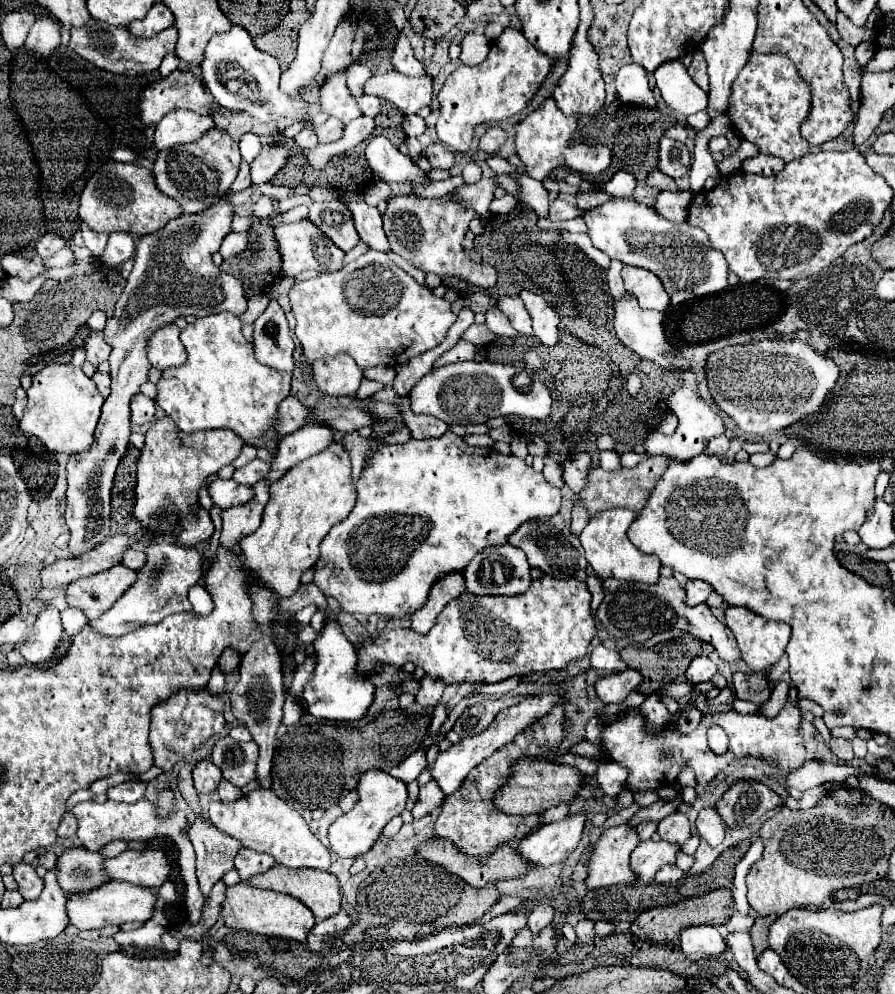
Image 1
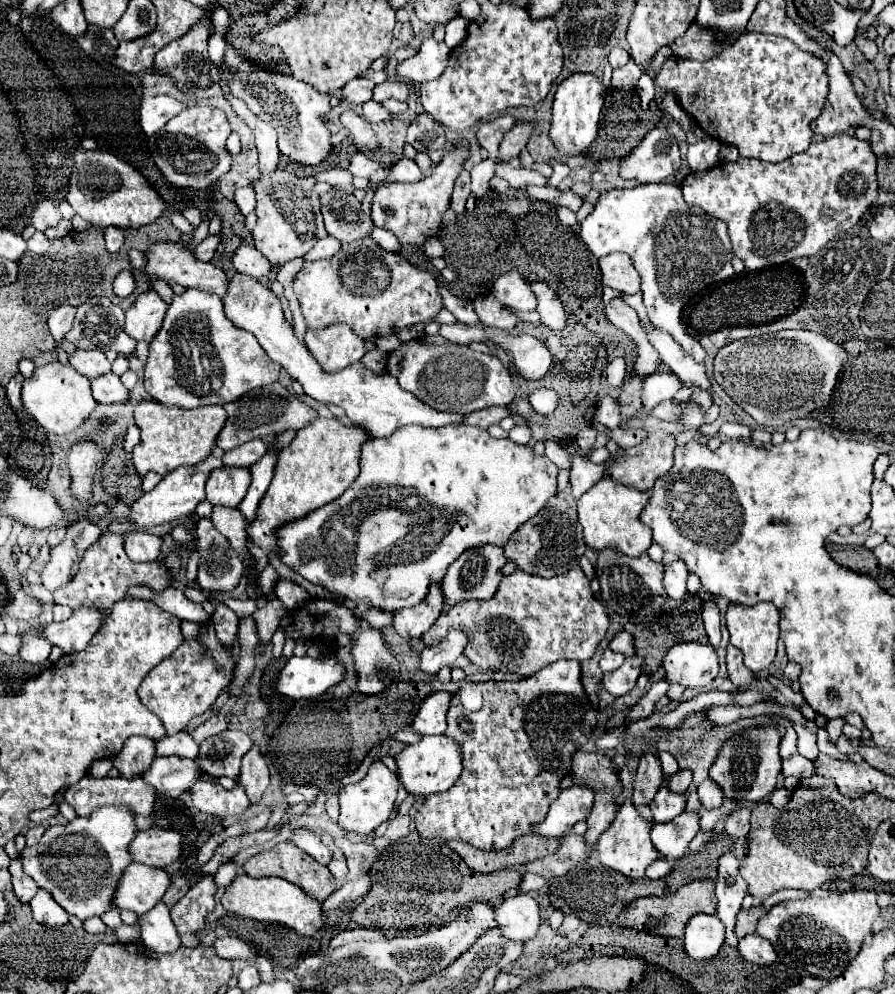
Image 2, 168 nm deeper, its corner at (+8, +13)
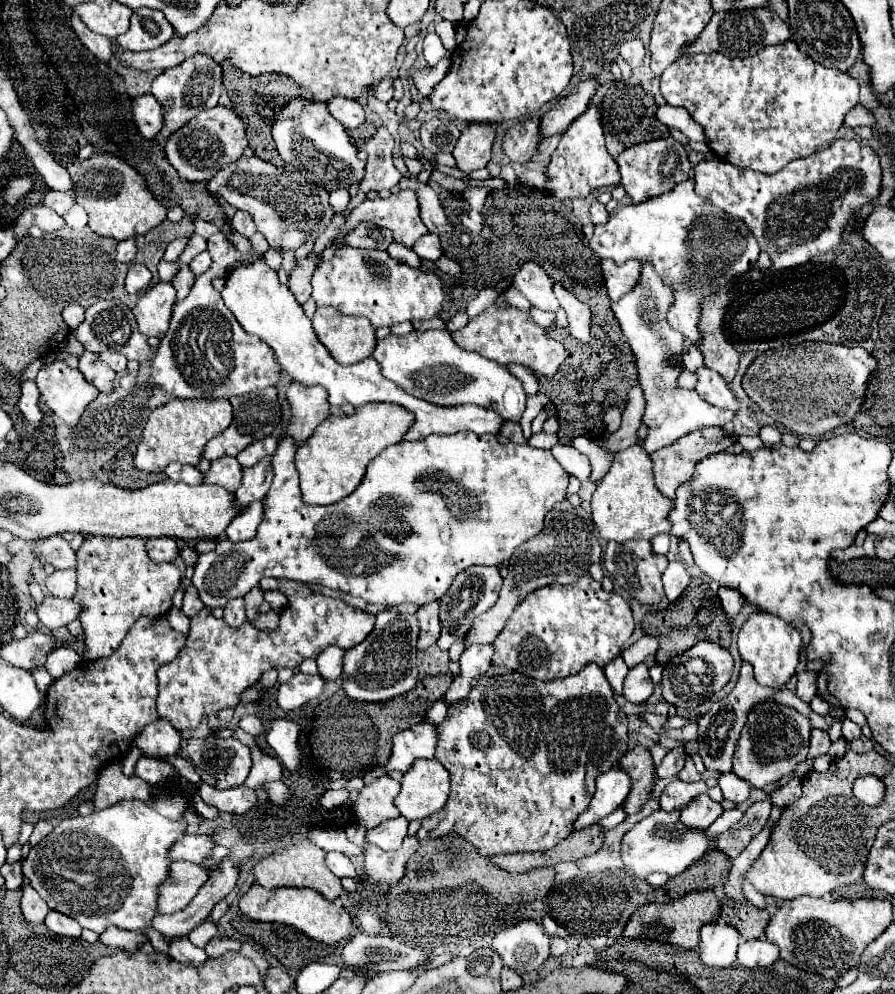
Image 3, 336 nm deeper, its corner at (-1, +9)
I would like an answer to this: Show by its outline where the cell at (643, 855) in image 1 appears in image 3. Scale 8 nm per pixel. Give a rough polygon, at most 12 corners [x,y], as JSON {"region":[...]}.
{"region":[[703,793],[683,807],[687,827],[707,829],[721,813],[721,803]]}

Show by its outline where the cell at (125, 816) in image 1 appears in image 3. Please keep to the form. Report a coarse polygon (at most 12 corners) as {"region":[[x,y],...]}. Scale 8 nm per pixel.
{"region":[[111,765],[97,779],[95,811],[123,799],[151,801],[151,785]]}

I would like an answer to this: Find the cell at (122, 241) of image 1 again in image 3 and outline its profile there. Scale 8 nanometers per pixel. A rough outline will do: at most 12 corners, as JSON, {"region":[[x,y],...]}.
{"region":[[133,239],[117,245],[117,259],[131,263],[137,249]]}

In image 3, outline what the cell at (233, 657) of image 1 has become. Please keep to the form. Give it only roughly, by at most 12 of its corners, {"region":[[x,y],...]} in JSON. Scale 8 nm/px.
{"region":[[243,597],[227,603],[223,619],[231,627],[247,621]]}

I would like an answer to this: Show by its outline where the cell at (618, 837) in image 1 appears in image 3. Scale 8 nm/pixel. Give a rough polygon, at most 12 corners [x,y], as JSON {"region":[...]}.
{"region":[[661,809],[623,837],[621,857],[637,877],[675,877],[713,837]]}

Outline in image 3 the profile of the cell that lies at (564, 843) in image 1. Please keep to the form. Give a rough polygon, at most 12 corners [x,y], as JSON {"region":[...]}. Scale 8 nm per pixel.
{"region":[[623,767],[597,777],[589,807],[575,829],[599,823],[621,807],[631,791]]}

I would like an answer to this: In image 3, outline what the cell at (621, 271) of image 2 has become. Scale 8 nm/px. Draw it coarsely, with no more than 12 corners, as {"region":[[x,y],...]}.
{"region":[[603,259],[607,295],[615,301],[635,287],[641,263]]}

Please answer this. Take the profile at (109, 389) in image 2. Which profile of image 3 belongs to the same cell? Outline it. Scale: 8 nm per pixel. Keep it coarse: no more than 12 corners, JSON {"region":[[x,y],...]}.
{"region":[[83,351],[79,371],[99,391],[113,391],[115,371]]}

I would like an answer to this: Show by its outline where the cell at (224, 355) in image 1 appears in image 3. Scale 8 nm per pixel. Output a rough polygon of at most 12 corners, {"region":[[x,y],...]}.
{"region":[[219,231],[211,267],[175,303],[153,381],[179,399],[273,387],[281,365],[247,335],[213,277],[251,263]]}

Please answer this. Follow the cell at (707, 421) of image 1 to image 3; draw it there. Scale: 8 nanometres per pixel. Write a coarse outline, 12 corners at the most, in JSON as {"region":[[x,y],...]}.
{"region":[[695,179],[619,207],[589,245],[615,263],[649,259],[697,345],[703,297],[755,267],[743,221]]}

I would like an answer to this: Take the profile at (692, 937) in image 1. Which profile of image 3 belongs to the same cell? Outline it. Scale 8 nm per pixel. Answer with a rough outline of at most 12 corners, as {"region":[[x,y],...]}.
{"region":[[727,923],[701,929],[701,961],[731,967],[741,935]]}

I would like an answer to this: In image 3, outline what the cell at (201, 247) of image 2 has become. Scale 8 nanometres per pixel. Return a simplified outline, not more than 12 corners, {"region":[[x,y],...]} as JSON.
{"region":[[207,251],[191,261],[191,271],[201,275],[209,269],[211,257]]}

